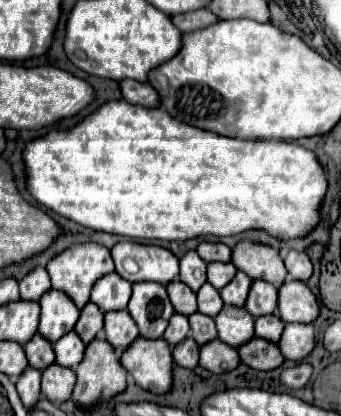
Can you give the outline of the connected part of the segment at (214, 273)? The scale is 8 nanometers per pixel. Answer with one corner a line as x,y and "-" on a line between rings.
208,264
208,282
216,288
222,290
234,276
236,276
236,268
232,264

